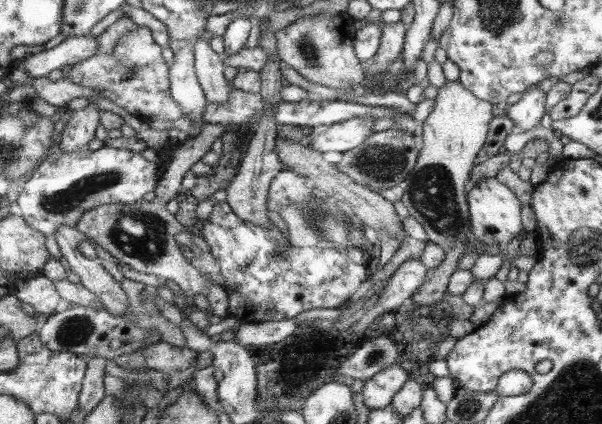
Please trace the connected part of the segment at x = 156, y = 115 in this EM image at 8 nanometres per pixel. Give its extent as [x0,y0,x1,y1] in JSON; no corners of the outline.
[50,17,184,123]

